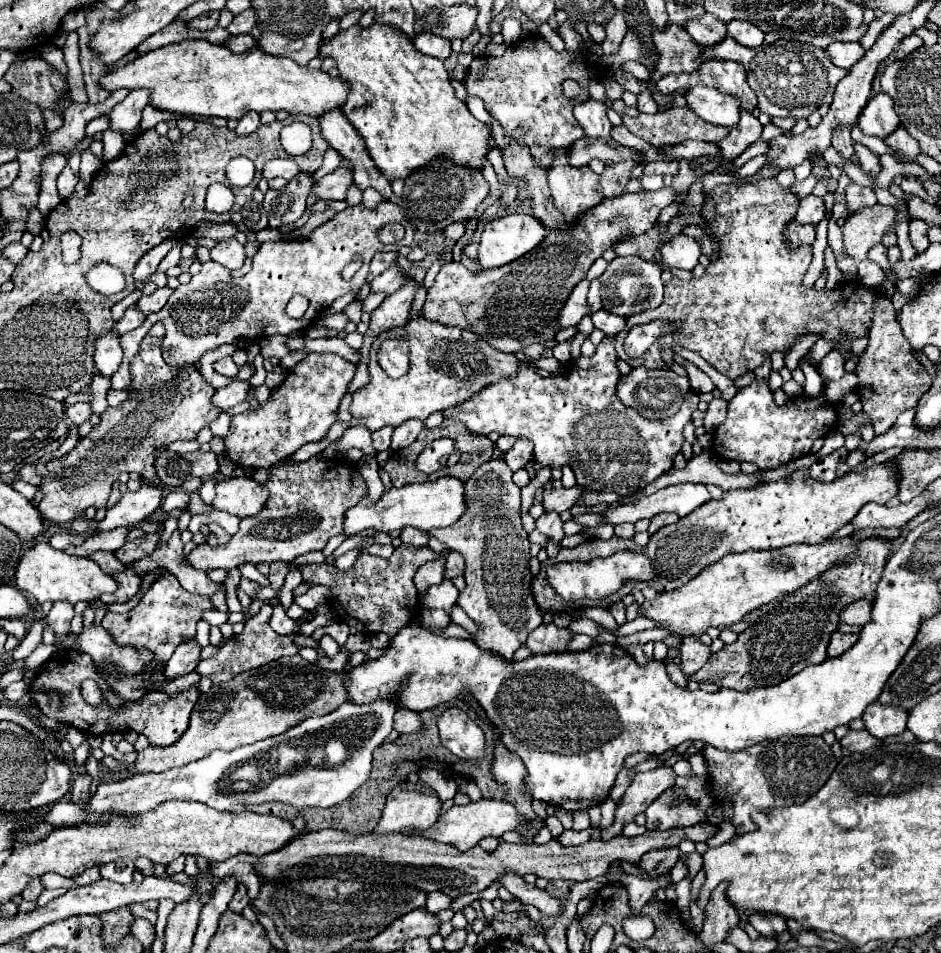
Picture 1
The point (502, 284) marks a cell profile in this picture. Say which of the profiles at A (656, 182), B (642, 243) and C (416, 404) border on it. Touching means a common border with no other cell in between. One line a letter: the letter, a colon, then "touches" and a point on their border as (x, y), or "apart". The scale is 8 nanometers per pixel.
A: touches (653, 190)
B: touches (636, 235)
C: touches (471, 331)

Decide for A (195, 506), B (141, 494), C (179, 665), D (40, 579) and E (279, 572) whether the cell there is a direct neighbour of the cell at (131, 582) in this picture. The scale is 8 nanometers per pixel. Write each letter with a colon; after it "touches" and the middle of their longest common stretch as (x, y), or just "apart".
A: apart
B: apart
C: apart
D: touches (116, 587)
E: apart

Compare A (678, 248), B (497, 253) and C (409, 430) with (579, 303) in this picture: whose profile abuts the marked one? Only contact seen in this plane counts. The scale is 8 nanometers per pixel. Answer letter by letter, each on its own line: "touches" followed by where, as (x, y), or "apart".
A: apart
B: apart
C: apart

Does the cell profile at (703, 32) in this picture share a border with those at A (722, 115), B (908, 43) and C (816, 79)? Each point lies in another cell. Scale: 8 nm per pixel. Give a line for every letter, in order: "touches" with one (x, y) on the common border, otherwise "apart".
A: apart
B: apart
C: touches (717, 44)

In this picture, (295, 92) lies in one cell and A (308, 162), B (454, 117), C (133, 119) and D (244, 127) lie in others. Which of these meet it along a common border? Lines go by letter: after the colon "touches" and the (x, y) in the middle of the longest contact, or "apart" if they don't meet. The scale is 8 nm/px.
A: touches (308, 116)
B: touches (348, 91)
C: touches (145, 89)
D: touches (248, 112)

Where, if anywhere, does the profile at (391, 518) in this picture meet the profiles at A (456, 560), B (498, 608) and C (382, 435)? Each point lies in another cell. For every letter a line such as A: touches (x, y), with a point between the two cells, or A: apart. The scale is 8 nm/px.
A: apart
B: touches (461, 516)
C: apart

